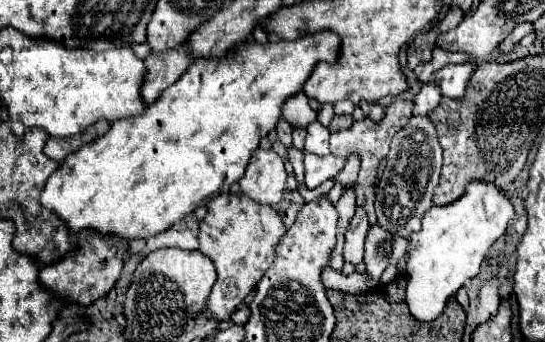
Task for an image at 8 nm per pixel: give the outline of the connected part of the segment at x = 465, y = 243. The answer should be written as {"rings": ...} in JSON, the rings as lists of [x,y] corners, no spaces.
{"rings":[[[475,181],[467,187],[467,193],[445,207],[431,207],[425,217],[419,233],[411,233],[407,247],[407,289],[405,301],[409,313],[417,321],[437,319],[445,303],[481,271],[483,257],[487,249],[501,237],[507,229],[507,223],[515,217],[513,203],[499,193],[493,185]]]}

